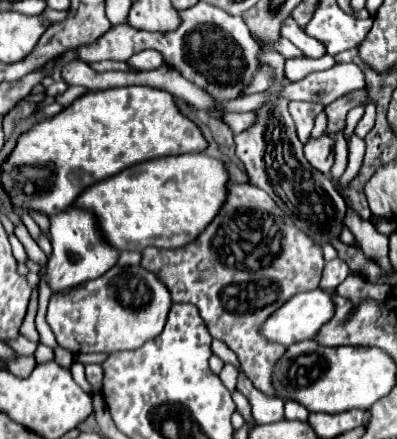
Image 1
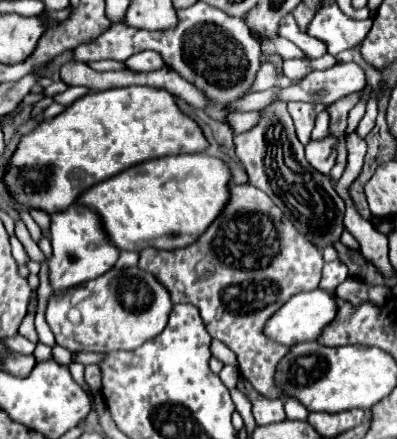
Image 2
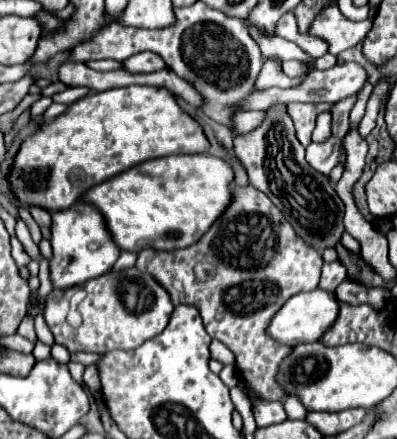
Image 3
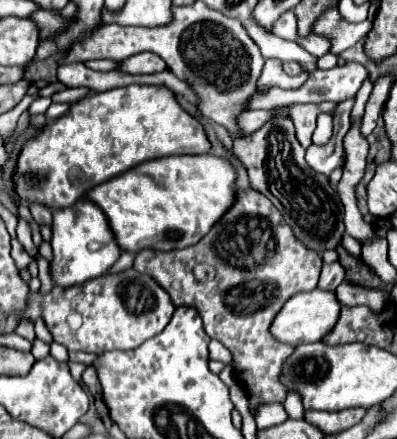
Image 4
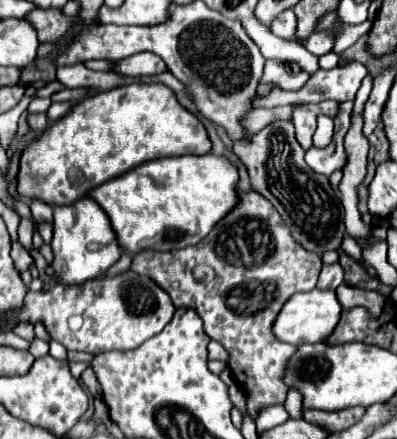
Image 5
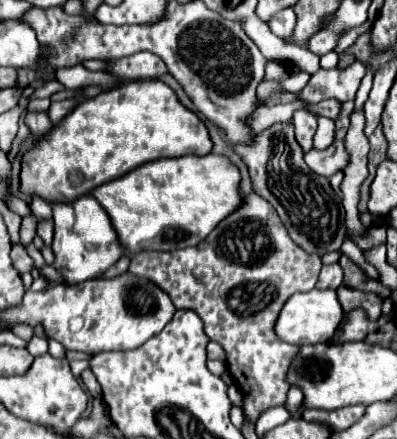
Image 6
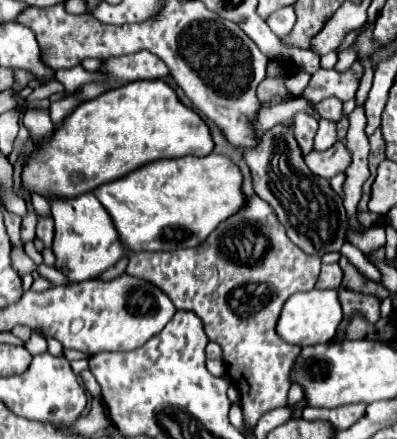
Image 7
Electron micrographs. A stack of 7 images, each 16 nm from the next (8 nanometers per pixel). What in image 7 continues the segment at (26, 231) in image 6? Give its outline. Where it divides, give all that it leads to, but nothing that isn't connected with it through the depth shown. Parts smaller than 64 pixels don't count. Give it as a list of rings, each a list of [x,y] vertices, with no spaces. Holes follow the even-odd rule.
[[[28,202],[28,216],[22,218],[22,230],[20,230],[20,234],[22,234],[22,244],[34,240],[34,236],[36,236],[36,222],[38,222],[38,218],[36,218],[36,214],[32,212],[32,204]]]

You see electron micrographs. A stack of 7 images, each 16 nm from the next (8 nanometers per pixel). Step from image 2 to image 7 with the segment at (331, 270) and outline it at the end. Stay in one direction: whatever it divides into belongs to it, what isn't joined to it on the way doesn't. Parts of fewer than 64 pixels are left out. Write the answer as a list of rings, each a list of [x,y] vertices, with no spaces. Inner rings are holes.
[[[338,264],[322,266],[320,278],[316,282],[316,288],[338,288],[342,284],[342,268]]]

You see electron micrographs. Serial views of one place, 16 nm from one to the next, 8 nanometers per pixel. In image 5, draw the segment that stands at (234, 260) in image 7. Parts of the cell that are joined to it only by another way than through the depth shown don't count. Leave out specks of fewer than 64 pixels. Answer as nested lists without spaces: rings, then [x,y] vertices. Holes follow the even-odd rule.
[[[254,190],[238,192],[236,208],[232,208],[232,212],[228,212],[228,216],[224,216],[224,220],[220,220],[216,228],[212,228],[212,232],[200,240],[200,244],[170,252],[144,250],[138,252],[132,262],[132,270],[150,276],[158,286],[162,286],[170,294],[176,308],[194,308],[204,320],[206,334],[212,340],[218,340],[230,352],[230,368],[234,380],[244,390],[248,398],[248,412],[252,416],[256,416],[262,406],[282,404],[286,400],[288,386],[282,384],[282,374],[288,358],[296,352],[296,346],[276,340],[270,332],[270,326],[292,294],[316,288],[320,268],[322,258],[314,252],[308,252],[306,248],[300,248],[300,244],[292,240],[292,234],[280,220],[276,208],[272,208],[272,204]]]

